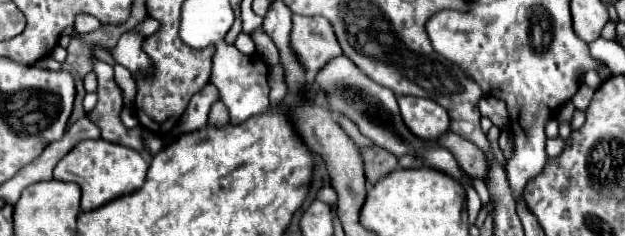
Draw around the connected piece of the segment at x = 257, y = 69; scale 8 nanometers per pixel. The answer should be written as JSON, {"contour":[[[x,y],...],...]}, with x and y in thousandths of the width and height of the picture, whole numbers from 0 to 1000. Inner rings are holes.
{"contour":[[[350,182],[341,233],[338,352],[350,377],[354,428],[366,453],[370,521],[389,521],[392,504],[424,470],[430,453],[430,360],[427,360],[427,275],[418,233],[389,233],[376,191]]]}

